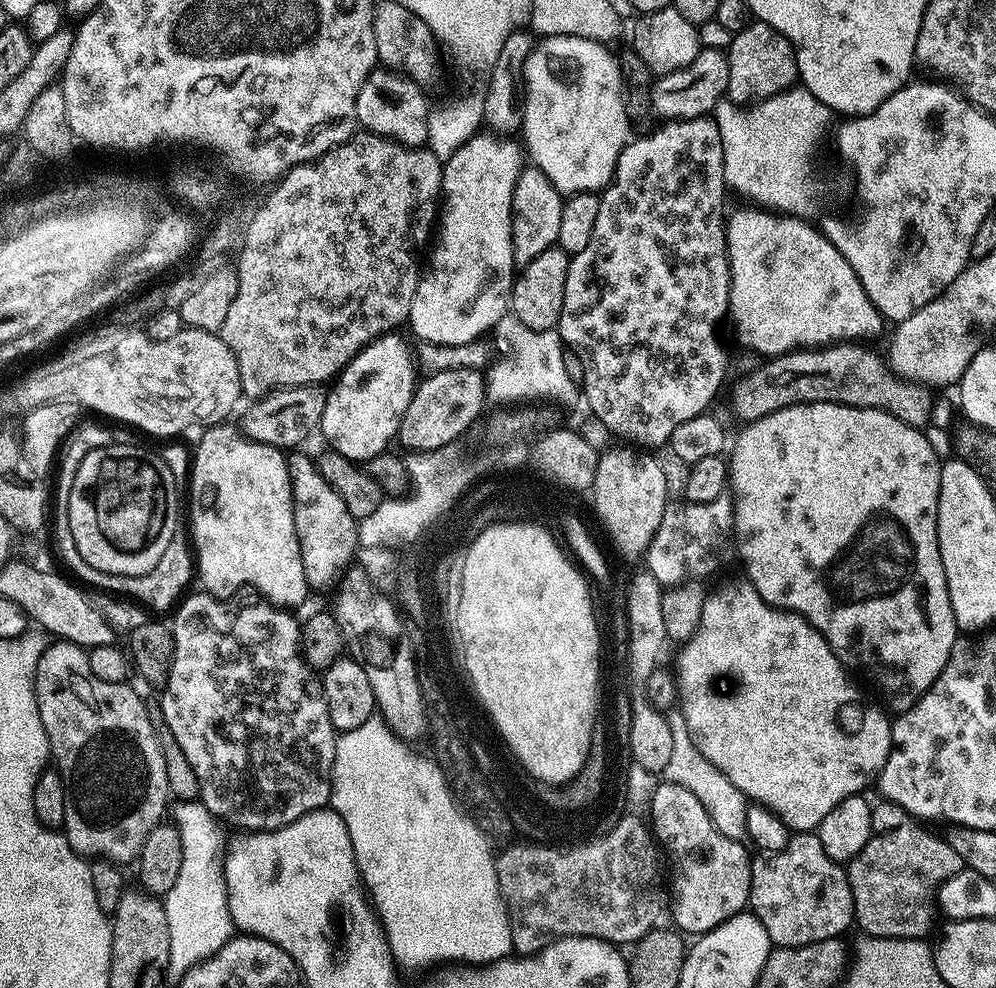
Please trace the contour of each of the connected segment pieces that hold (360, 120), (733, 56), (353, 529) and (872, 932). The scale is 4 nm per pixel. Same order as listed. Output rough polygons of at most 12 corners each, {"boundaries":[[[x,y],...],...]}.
{"boundaries":[[[377,66],[356,123],[407,148],[428,143],[430,103],[411,76]],[[753,22],[726,49],[726,96],[759,104],[797,83],[796,50]],[[287,457],[306,582],[331,593],[355,561],[358,522],[316,471]],[[877,803],[846,871],[864,936],[927,937],[965,869],[902,806]]]}

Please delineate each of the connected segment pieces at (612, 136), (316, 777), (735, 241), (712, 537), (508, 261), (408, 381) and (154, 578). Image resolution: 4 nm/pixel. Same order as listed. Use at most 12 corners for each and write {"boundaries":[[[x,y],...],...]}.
{"boundaries":[[[546,36],[522,144],[561,192],[608,187],[630,139],[607,43]],[[175,605],[160,709],[244,834],[332,798],[337,730],[301,621]],[[727,213],[727,319],[771,358],[886,321],[815,223]],[[731,495],[669,503],[646,570],[663,586],[722,571],[738,552]],[[521,141],[444,164],[440,241],[406,321],[461,344],[510,312]],[[385,334],[327,389],[318,432],[363,462],[389,451],[416,393],[413,349]],[[177,534],[158,566],[141,576],[80,564],[77,581],[169,611],[194,580],[189,537]]]}

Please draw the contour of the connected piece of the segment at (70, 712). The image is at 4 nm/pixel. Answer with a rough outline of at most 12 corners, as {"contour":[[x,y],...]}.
{"contour":[[59,638],[34,687],[81,856],[139,857],[170,801],[145,697]]}

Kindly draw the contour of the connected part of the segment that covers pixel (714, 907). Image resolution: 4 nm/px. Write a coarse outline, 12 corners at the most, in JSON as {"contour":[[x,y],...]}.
{"contour":[[657,783],[646,812],[675,859],[671,923],[748,908],[753,857],[702,802]]}

